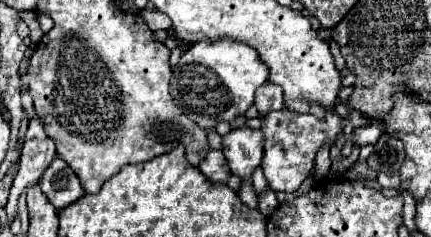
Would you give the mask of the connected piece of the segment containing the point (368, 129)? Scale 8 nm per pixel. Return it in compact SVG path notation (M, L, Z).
M360 126L358 130L354 130L352 138L354 138L354 144L358 144L362 148L362 146L368 146L368 144L376 144L380 134L384 134L384 132L376 126Z

